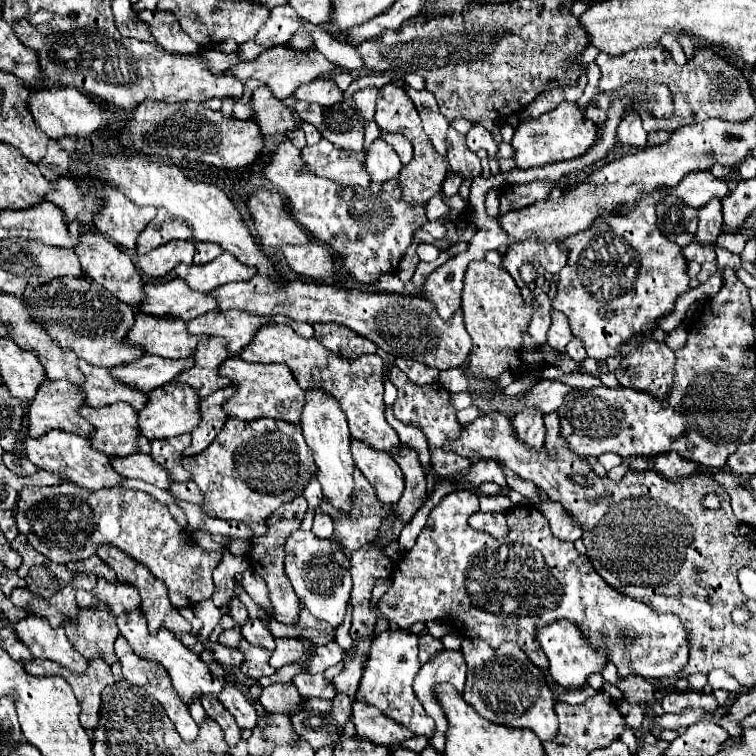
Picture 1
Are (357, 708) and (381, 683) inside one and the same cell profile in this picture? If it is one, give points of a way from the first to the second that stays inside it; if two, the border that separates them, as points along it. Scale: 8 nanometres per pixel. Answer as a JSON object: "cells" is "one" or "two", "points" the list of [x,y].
{"cells":"two","points":[[355,700],[376,707],[376,709],[379,709],[379,712],[382,712],[382,715],[399,723]]}

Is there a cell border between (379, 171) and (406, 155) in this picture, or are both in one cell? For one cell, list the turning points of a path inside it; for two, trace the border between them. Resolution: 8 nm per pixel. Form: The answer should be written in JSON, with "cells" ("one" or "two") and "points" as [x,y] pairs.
{"cells":"two","points":[[379,138],[382,138],[386,143],[388,143],[388,145],[391,145],[394,148],[403,166]]}

